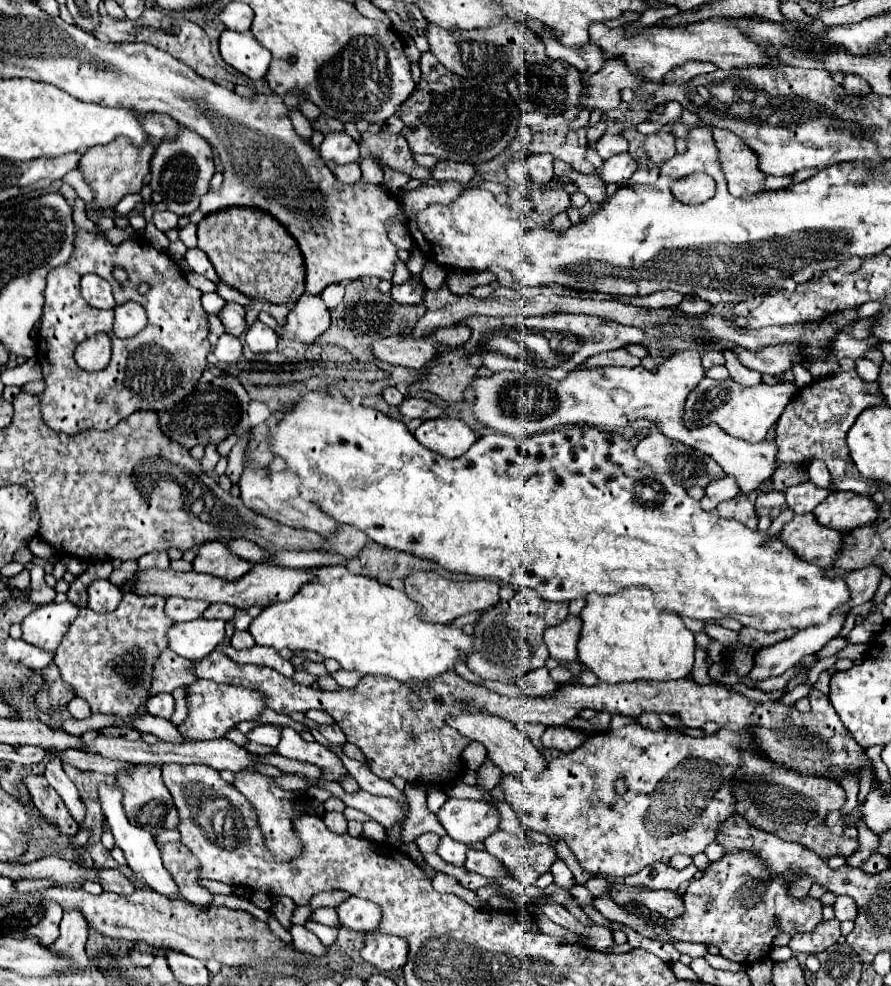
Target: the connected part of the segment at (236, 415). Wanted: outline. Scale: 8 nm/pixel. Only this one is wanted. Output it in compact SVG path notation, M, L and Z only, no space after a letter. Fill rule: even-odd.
M198 383L190 395L186 395L180 403L176 403L160 417L160 429L170 441L186 449L192 449L194 445L208 445L208 443L218 445L222 439L234 433L238 421L240 421L240 407L232 393L212 383Z

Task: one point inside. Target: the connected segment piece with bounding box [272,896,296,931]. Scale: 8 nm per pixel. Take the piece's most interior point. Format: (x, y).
(285, 906)

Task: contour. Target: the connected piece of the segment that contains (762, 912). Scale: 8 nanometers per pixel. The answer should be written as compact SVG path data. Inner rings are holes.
M736 853L736 855L724 855L720 861L712 863L704 875L700 879L694 879L688 885L688 891L684 893L684 907L686 911L672 919L672 921L664 921L664 929L672 935L672 939L676 941L698 941L698 943L712 943L720 949L720 955L724 959L736 961L736 963L754 963L760 961L768 955L770 947L772 947L772 939L784 931L788 935L796 935L796 933L806 933L812 931L820 921L822 921L822 905L816 899L794 899L788 895L786 889L786 881L784 879L776 879L776 877L768 877L768 879L760 879L760 867L762 863L758 859L752 859L752 855L744 855L744 853ZM774 917L780 919L780 923L774 923Z

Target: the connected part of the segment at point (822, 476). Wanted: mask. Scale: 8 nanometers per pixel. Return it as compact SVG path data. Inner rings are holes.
M810 459L804 463L806 471L808 471L808 477L810 481L816 485L816 487L830 487L830 473L826 469L826 463L820 461L820 459Z

